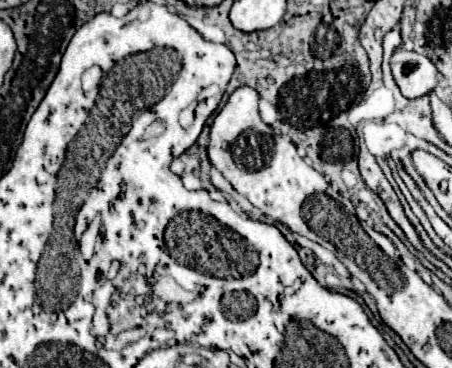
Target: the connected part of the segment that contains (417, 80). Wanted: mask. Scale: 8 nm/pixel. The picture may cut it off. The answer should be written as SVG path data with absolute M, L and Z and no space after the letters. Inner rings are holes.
M398 46L390 58L390 64L394 80L406 98L420 98L424 94L430 94L436 86L436 66L430 58L414 50Z

